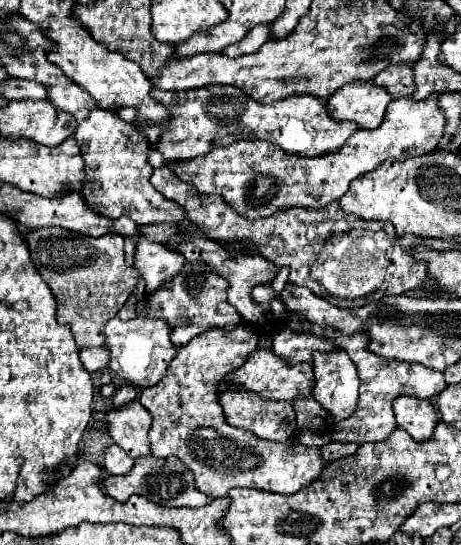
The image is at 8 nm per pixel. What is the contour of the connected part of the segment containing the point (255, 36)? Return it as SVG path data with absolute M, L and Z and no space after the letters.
M259 24L251 28L235 46L227 46L221 54L227 54L229 58L239 58L239 54L251 54L259 50L259 46L267 42L267 38L269 38L269 24Z

